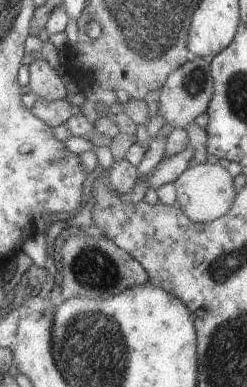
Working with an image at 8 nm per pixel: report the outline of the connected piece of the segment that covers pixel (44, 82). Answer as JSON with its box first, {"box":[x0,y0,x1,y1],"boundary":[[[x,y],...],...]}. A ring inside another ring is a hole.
{"box":[26,58,67,100],"boundary":[[[44,58],[34,59],[27,64],[29,79],[26,85],[36,97],[42,100],[60,100],[67,93],[65,84],[48,61]]]}

